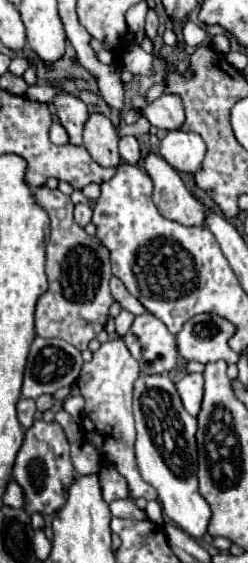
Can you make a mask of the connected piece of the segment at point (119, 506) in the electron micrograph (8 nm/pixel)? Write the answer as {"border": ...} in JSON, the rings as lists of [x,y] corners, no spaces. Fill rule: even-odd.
{"border":[[[113,501],[111,505],[109,505],[109,509],[111,509],[111,513],[115,515],[115,517],[125,517],[125,519],[149,519],[147,517],[147,513],[145,513],[145,509],[139,509],[137,505],[135,505],[135,501]]]}

